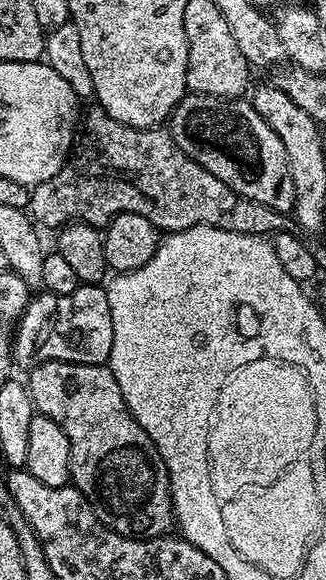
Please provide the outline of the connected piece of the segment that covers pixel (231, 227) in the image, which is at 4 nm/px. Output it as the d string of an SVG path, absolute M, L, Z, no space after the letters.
M99 105L93 106L93 111L85 115L83 112L78 123L78 134L68 152L68 160L62 169L58 169L58 173L54 173L54 177L50 177L50 181L42 181L37 187L31 188L26 210L41 228L53 229L73 221L103 229L112 218L122 213L138 213L138 217L146 217L146 221L164 233L210 225L214 229L226 229L234 233L267 236L285 230L290 223L285 212L275 211L270 209L270 205L262 205L262 201L250 201L250 197L234 193L230 185L218 181L214 173L202 169L198 161L178 149L167 130L122 125L122 121L114 121L114 117L110 117L110 113L106 113Z

